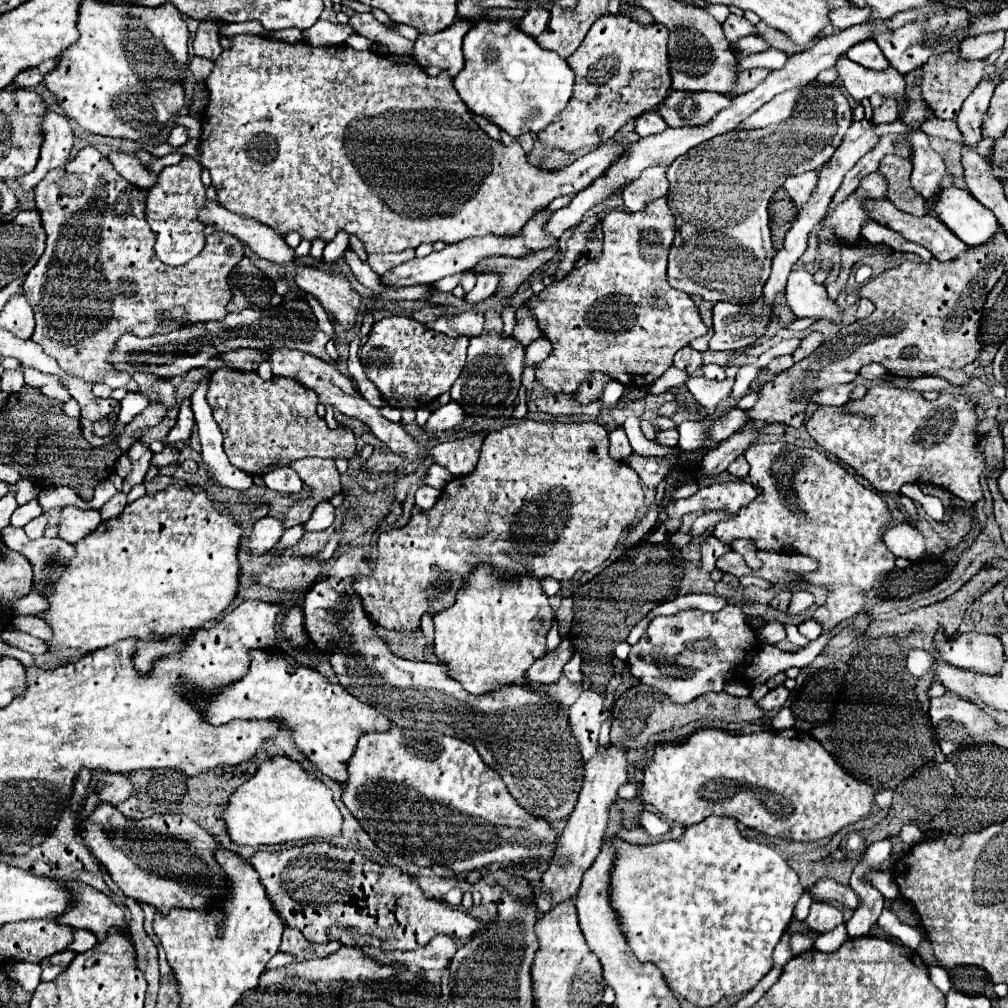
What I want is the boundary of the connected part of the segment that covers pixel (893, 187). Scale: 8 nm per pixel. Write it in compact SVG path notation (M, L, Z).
M886 155L880 160L878 172L888 182L886 198L898 210L912 214L912 216L924 216L926 214L926 200L910 186L910 174L912 174L912 162L910 160Z

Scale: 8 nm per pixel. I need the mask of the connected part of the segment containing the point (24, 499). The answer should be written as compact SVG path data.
M20 478L13 486L16 487L16 498L19 505L28 503L36 498L40 492L30 480L25 478Z

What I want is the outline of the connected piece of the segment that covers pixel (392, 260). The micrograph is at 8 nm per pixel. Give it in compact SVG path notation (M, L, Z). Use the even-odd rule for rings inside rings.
M406 249L400 254L370 254L368 256L368 264L377 274L384 274L384 272L392 270L394 266L398 266L398 264L402 264L406 260L412 260L415 257L414 249Z

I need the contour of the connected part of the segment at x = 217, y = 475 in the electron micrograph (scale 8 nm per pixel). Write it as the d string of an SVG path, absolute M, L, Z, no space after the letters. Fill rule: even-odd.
M208 376L200 382L192 396L192 412L200 430L200 444L202 444L202 462L206 466L206 472L212 480L216 480L221 487L228 487L238 490L250 488L253 482L253 476L236 470L222 448L222 434L216 428L216 422L212 418L212 410L206 402L206 384Z

